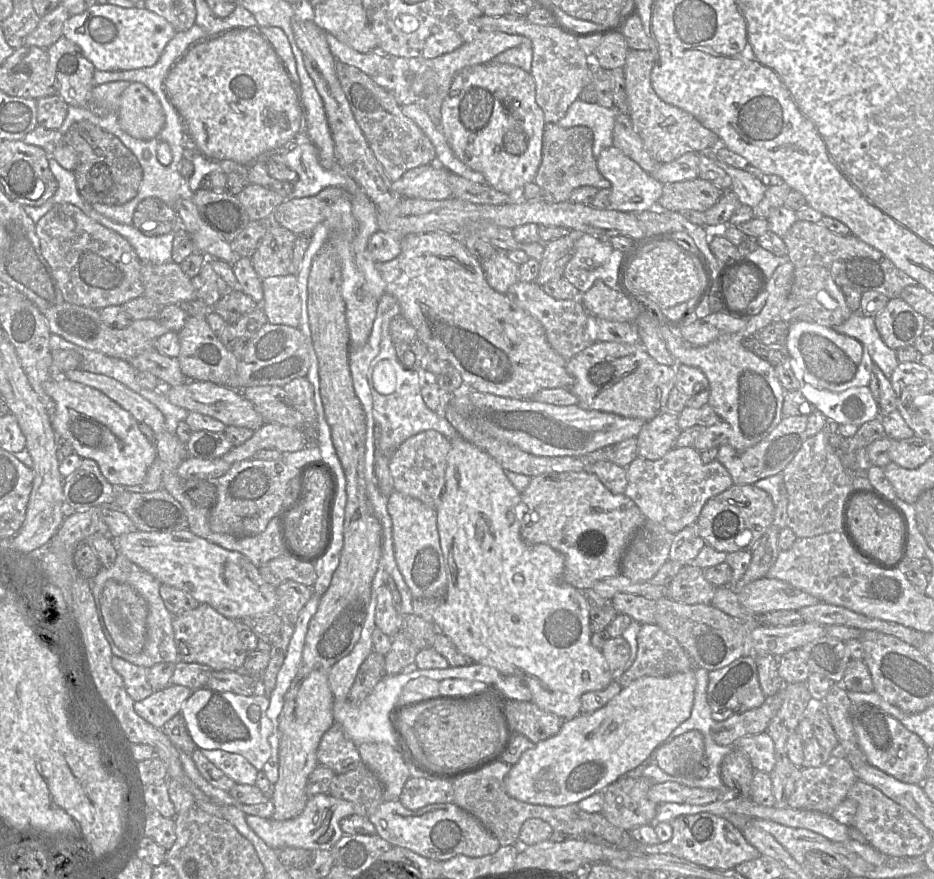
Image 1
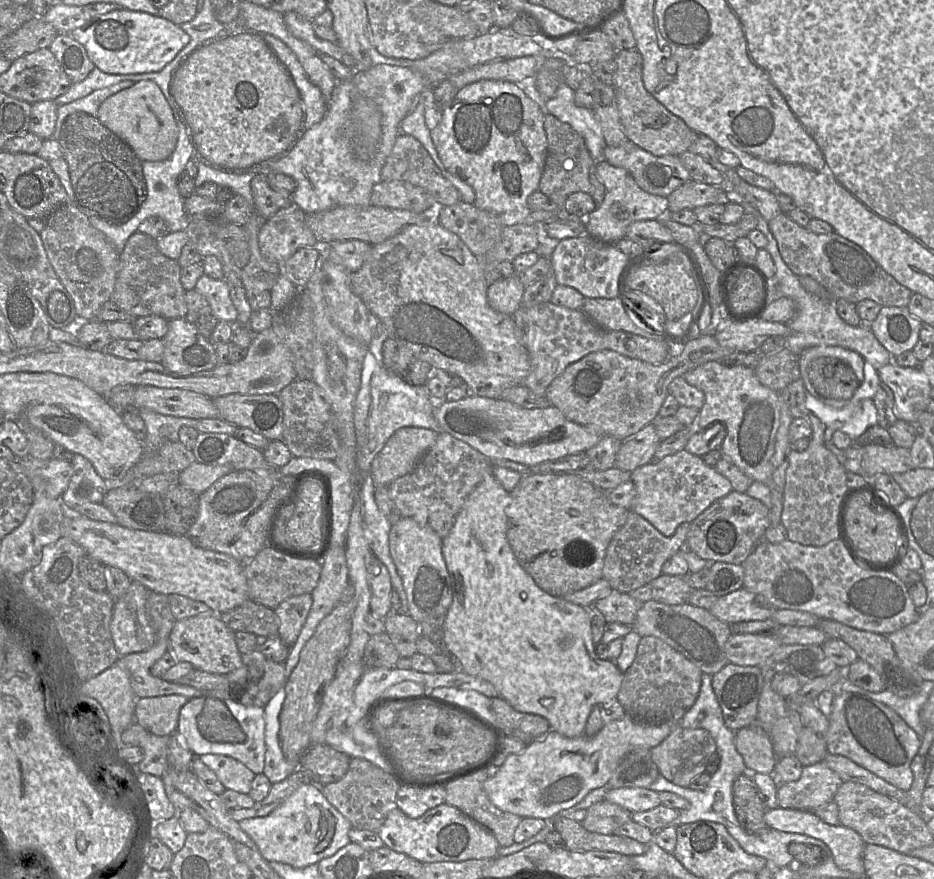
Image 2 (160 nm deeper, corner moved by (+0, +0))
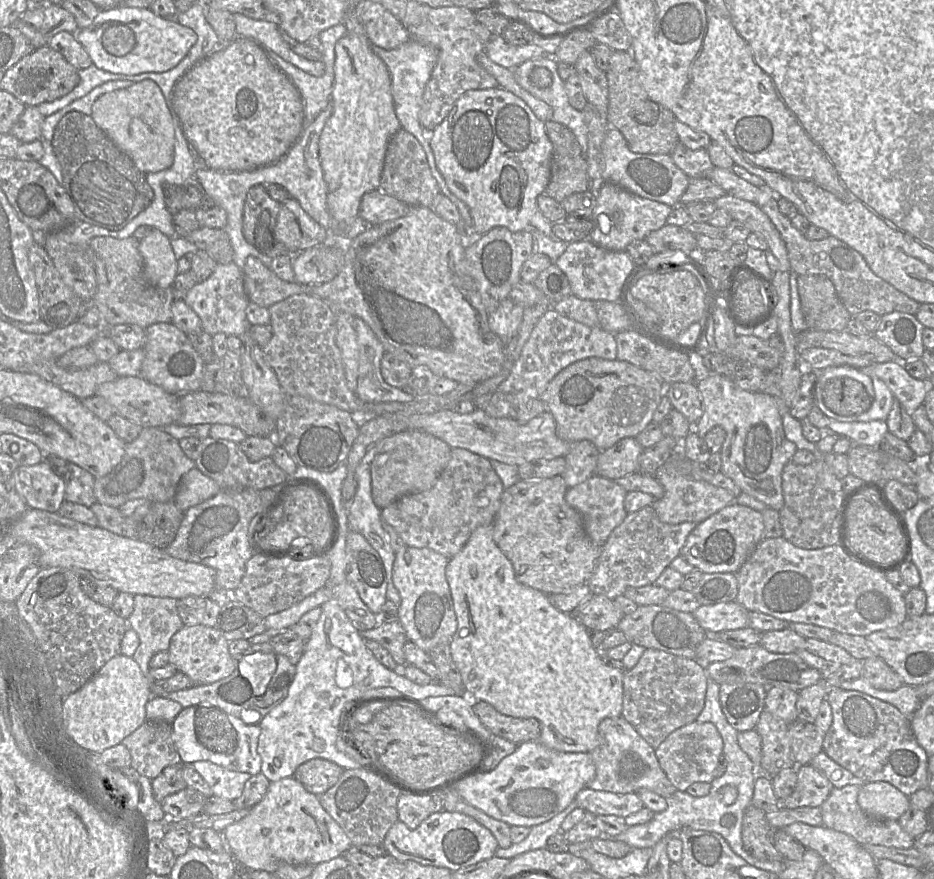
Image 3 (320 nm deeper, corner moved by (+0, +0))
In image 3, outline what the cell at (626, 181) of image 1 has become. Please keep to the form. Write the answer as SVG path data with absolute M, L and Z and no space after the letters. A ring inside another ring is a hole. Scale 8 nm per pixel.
M604 183L596 194L596 206L591 215L593 228L589 239L606 249L625 251L633 241L645 240L648 234L662 228L672 208L638 196L615 184Z

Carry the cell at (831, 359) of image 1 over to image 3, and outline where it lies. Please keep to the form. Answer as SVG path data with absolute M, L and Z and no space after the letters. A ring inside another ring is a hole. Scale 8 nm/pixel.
M850 377L829 379L823 390L823 403L839 415L860 414L870 409L872 397L862 384Z

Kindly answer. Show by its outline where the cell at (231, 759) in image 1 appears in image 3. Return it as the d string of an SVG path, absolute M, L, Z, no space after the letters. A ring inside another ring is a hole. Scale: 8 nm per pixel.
M197 761L184 766L194 768L210 786L214 796L230 801L242 795L247 780L252 776L227 770L208 761Z

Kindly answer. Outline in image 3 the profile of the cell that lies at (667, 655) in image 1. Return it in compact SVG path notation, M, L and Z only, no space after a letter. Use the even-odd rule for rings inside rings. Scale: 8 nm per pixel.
M646 649L638 663L624 672L622 717L656 749L673 731L697 720L705 705L707 683L705 667L697 660Z

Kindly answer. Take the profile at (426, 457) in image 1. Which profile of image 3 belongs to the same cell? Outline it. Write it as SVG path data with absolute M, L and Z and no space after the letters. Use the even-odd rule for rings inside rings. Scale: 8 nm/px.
M451 449L451 459L431 489L402 496L381 510L382 519L396 530L406 546L430 548L449 559L463 549L478 527L493 525L504 491L502 481L490 460L467 449Z

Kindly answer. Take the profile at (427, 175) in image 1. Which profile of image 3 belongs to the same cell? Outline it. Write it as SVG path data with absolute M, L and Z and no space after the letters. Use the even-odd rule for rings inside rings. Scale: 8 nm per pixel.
M380 190L364 194L359 216L370 226L396 220L410 213L411 207Z

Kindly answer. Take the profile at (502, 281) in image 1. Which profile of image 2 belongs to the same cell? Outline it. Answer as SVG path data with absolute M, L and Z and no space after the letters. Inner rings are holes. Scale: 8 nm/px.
M519 274L496 280L488 287L488 303L495 311L513 316L521 306L525 287Z

